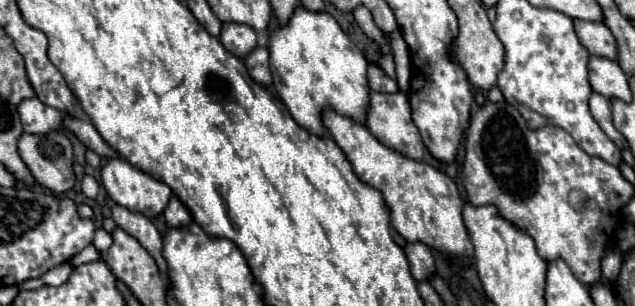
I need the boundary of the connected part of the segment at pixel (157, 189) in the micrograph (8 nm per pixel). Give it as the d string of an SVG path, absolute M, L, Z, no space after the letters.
M109 160L103 168L101 168L101 182L107 190L107 194L123 208L131 210L131 212L139 212L147 218L153 218L157 214L161 214L165 210L165 206L169 204L169 198L171 198L171 188L161 182L159 178L131 166L129 162L125 160Z

